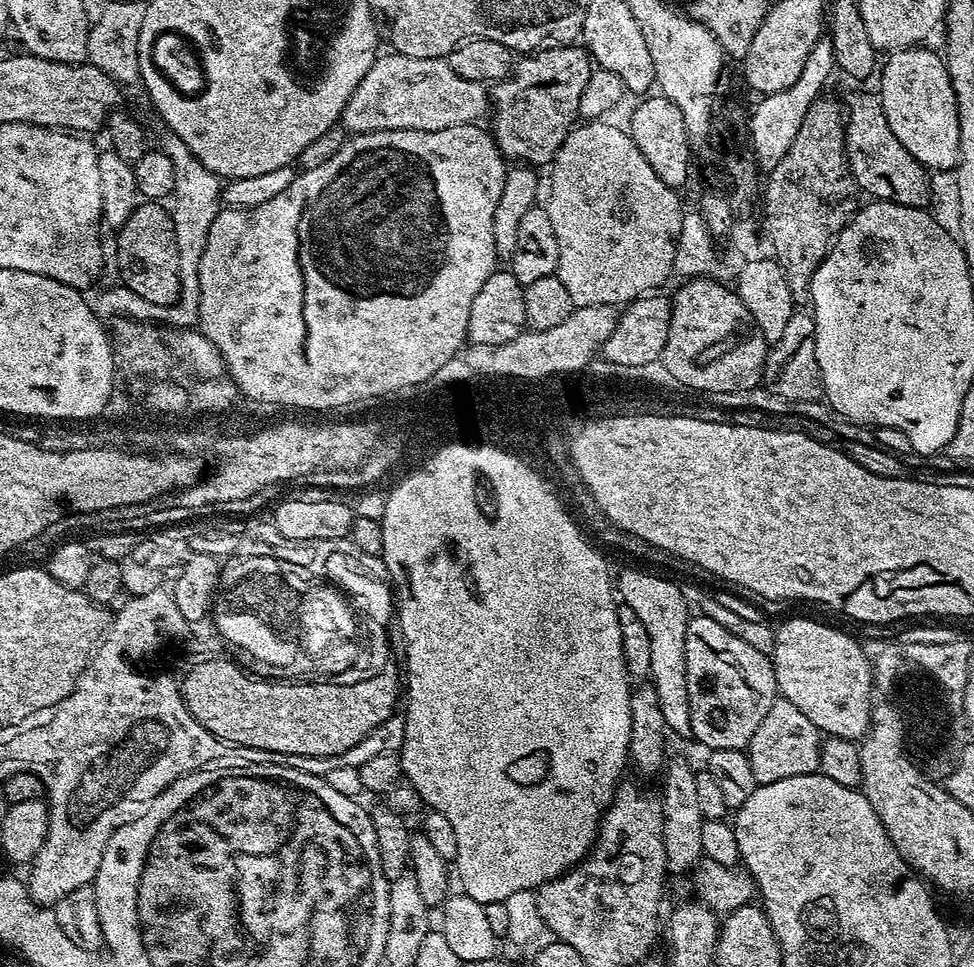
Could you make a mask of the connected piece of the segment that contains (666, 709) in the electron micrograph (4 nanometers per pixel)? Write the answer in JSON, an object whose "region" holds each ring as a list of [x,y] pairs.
{"region":[[[643,567],[628,568],[614,580],[614,588],[619,599],[646,626],[646,635],[650,637],[650,682],[658,690],[658,702],[662,709],[662,718],[666,718],[669,733],[686,738],[692,736],[690,726],[690,706],[686,690],[686,626],[690,619],[688,604],[684,601],[684,592],[667,575],[655,576],[652,570]]]}

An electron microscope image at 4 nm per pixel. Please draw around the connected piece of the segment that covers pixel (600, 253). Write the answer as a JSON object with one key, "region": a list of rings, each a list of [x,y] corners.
{"region":[[[584,122],[573,127],[568,137],[562,142],[562,146],[556,152],[556,159],[550,165],[552,171],[552,185],[547,185],[546,192],[549,192],[546,207],[550,214],[550,223],[554,226],[554,235],[558,237],[558,266],[555,275],[559,276],[562,286],[566,286],[566,291],[570,293],[573,305],[578,308],[586,306],[598,306],[599,304],[610,304],[613,306],[627,306],[630,301],[637,300],[638,297],[651,293],[668,275],[673,275],[673,264],[675,262],[675,242],[678,238],[679,227],[685,213],[683,207],[680,208],[680,200],[677,189],[666,186],[658,174],[650,167],[650,162],[642,158],[642,150],[634,146],[632,137],[628,135],[623,127],[615,128],[612,124],[605,122]]]}

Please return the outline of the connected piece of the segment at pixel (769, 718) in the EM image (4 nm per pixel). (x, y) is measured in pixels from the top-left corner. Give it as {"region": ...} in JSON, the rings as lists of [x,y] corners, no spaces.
{"region":[[[778,698],[766,710],[766,718],[754,730],[754,738],[748,743],[747,754],[750,758],[750,770],[754,770],[757,785],[778,782],[782,778],[811,776],[820,767],[820,729],[794,706],[794,702]]]}

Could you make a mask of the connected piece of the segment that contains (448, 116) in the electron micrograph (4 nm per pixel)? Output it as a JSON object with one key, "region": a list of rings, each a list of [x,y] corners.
{"region":[[[381,55],[372,63],[346,102],[342,124],[349,133],[446,130],[450,126],[475,124],[489,115],[489,89],[470,78],[462,78],[462,74],[454,74],[447,59],[391,55]]]}

